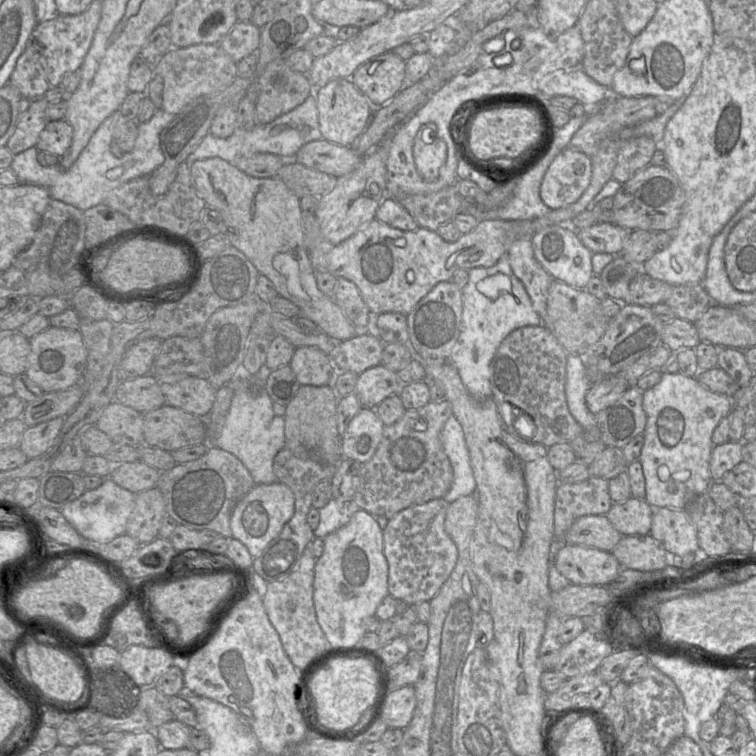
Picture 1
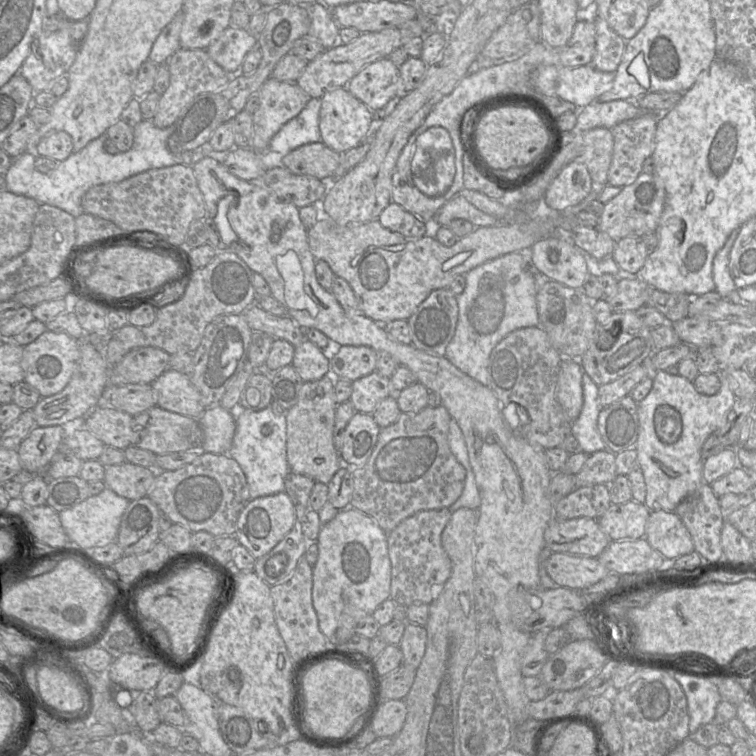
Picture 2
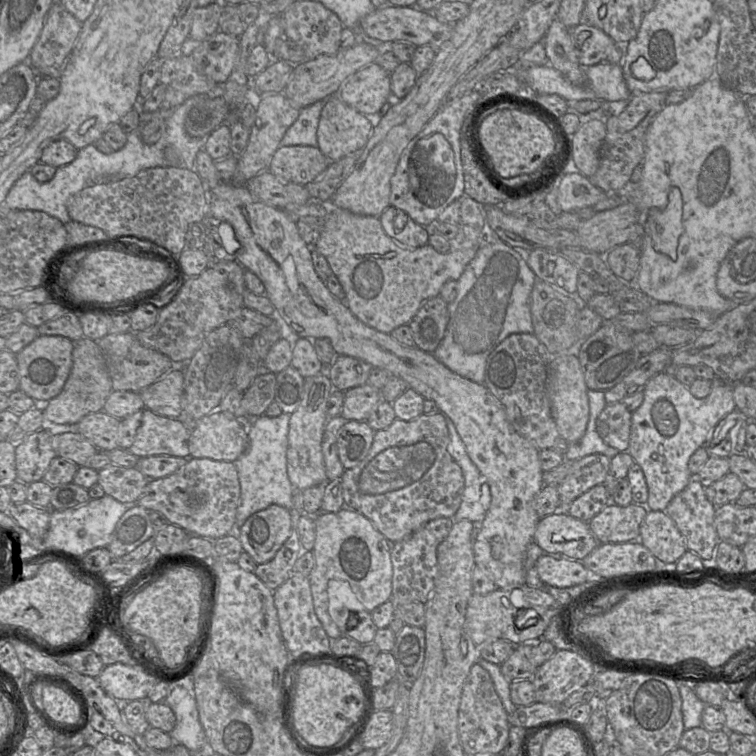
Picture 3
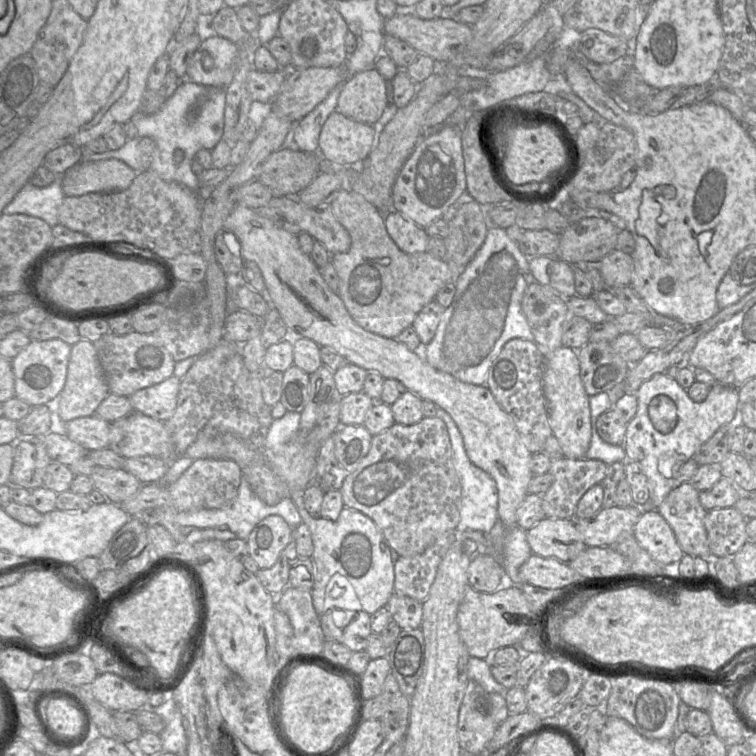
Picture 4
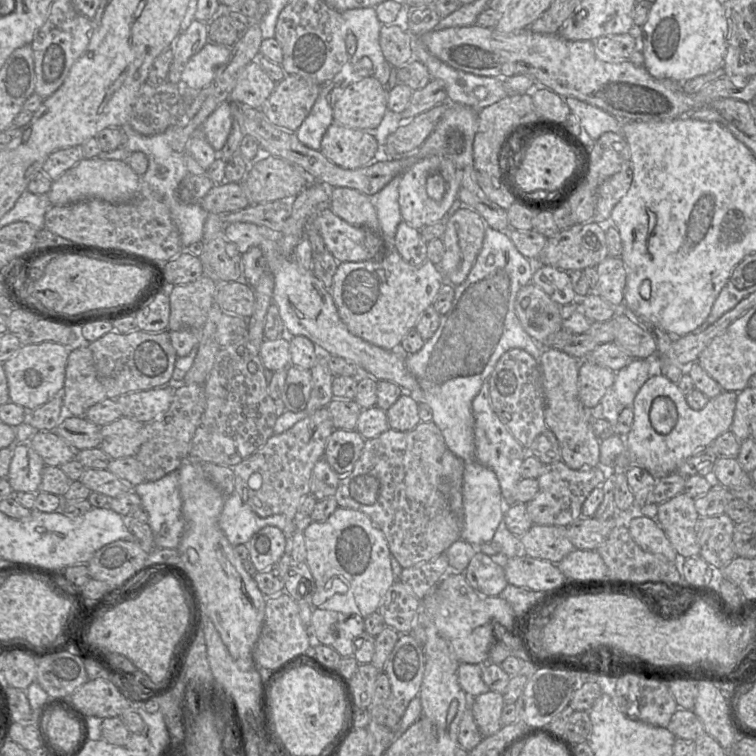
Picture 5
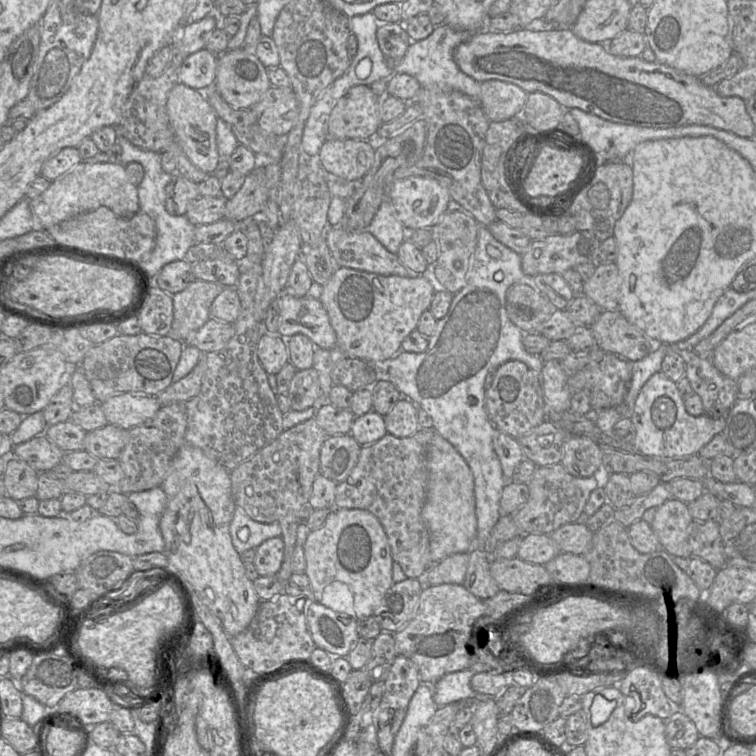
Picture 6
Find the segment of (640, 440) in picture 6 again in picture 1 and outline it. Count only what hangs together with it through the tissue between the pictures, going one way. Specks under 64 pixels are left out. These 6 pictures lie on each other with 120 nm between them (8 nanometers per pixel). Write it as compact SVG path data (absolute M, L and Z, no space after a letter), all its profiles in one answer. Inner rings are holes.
M663 371L660 381L643 392L643 409L647 422L639 461L646 482L645 499L654 508L685 509L694 498L706 493L712 484L712 434L733 409L732 398L710 391L696 376ZM661 465L667 466L670 471L667 481L658 477Z

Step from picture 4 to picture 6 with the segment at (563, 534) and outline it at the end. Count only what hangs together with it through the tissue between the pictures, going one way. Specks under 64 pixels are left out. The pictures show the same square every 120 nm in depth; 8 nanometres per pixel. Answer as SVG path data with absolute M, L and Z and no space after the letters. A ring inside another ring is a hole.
M522 534L517 557L529 563L545 565L560 553L550 535Z

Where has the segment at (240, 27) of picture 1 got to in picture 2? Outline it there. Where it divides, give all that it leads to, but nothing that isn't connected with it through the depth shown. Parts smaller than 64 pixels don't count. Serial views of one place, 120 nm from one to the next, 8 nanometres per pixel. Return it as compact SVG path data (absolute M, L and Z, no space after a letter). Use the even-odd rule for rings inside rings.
M229 26L206 51L223 70L234 75L239 72L245 56L257 46L258 39L247 29Z

